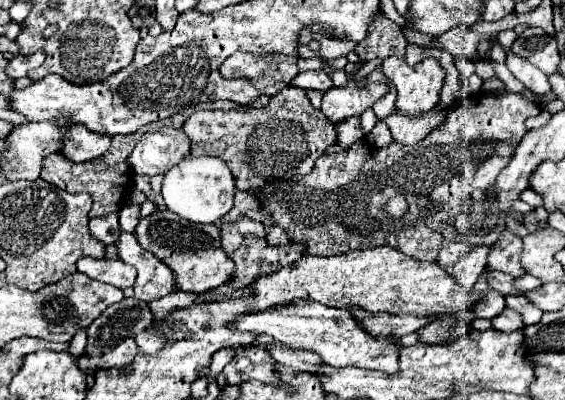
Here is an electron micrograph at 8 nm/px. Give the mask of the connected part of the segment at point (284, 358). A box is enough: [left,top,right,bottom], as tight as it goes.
[257,335,323,373]

